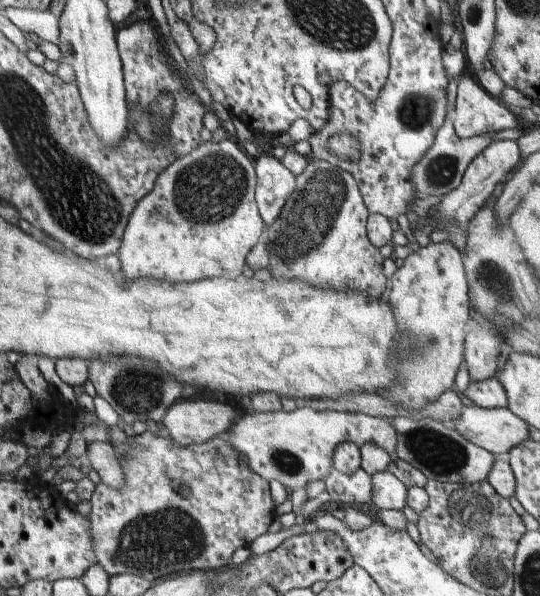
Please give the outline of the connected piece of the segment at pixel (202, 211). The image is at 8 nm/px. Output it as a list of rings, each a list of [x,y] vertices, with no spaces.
[[[226,139],[222,142],[213,142],[213,140],[201,141],[197,148],[180,156],[174,163],[171,163],[164,172],[157,178],[154,189],[151,193],[148,193],[139,204],[136,206],[135,212],[132,213],[131,220],[128,222],[127,230],[125,230],[123,244],[118,250],[119,258],[121,259],[121,272],[127,278],[151,278],[156,281],[167,282],[195,282],[195,280],[210,279],[211,277],[236,277],[243,272],[245,268],[245,262],[247,255],[251,252],[255,243],[259,243],[259,236],[263,232],[263,228],[266,224],[263,222],[261,215],[259,214],[256,200],[256,170],[255,161],[245,151],[241,151],[237,146],[237,140]]]

